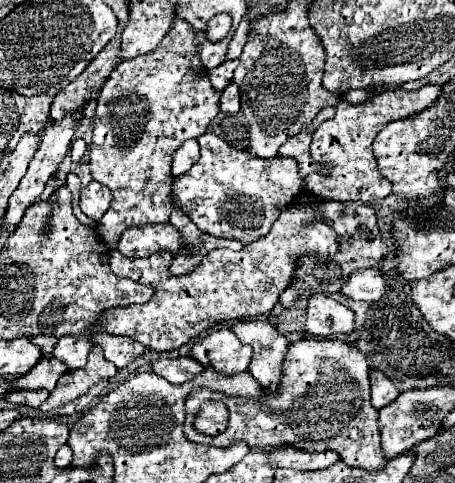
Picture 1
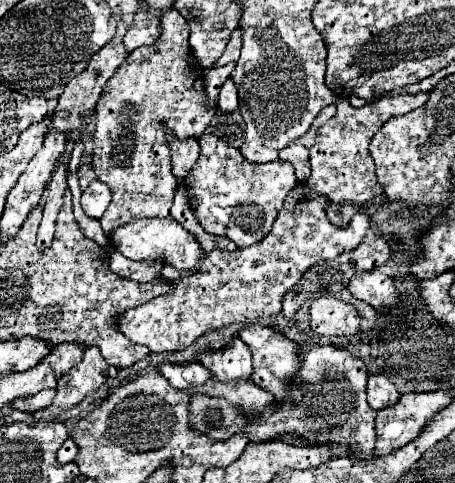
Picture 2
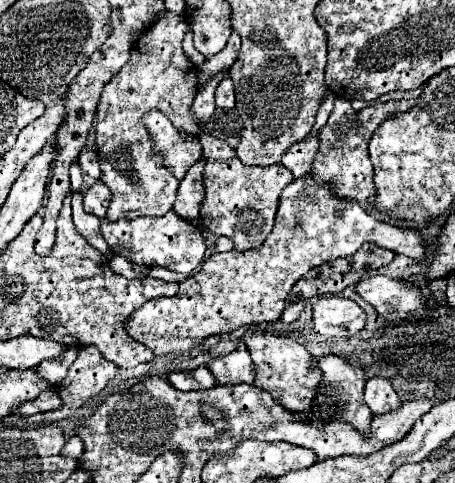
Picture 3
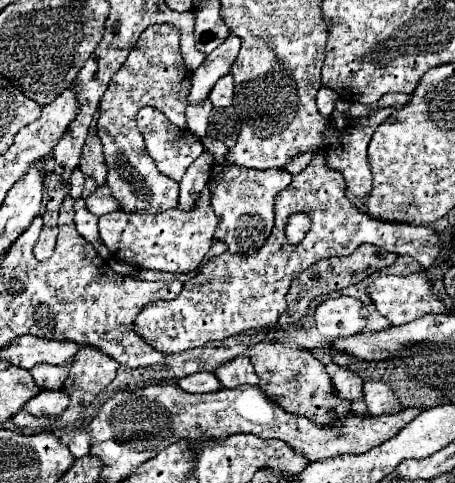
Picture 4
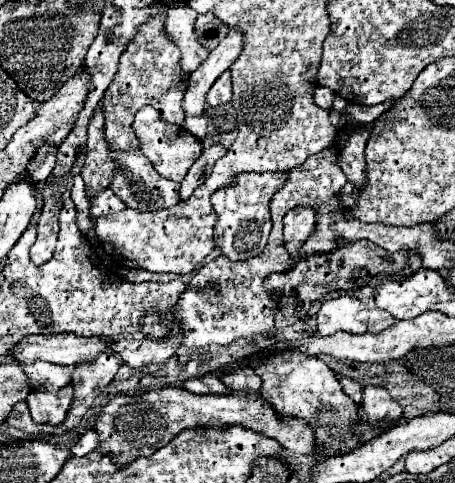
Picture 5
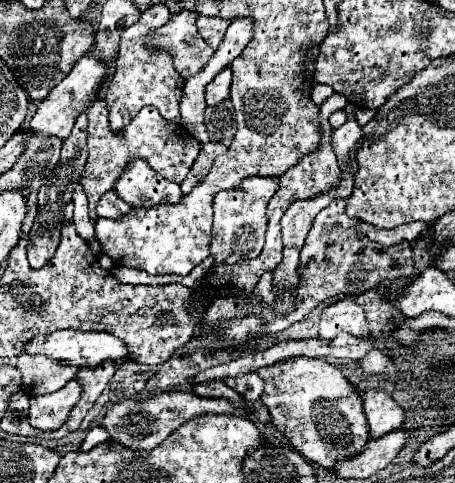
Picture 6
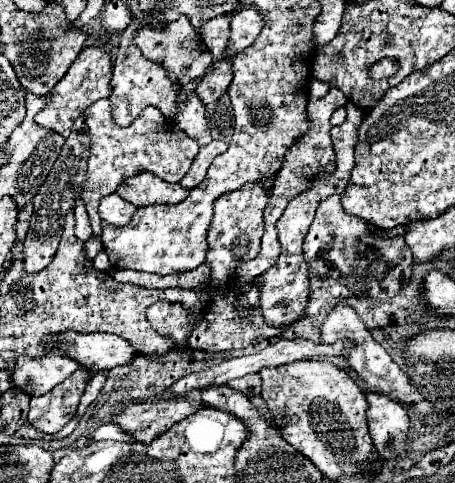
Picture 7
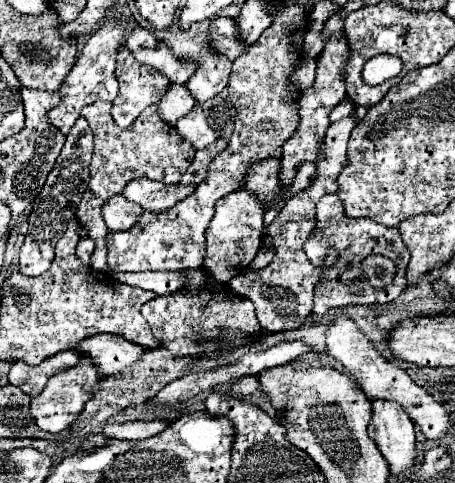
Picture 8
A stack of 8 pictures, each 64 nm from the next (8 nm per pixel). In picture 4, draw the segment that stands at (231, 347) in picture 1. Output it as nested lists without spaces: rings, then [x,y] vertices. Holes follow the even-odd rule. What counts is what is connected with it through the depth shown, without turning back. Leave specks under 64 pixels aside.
[[[246,354],[238,356],[232,362],[222,364],[220,368],[216,368],[216,378],[222,382],[224,388],[238,388],[242,384],[258,384],[258,376],[254,374],[254,368],[248,360]]]

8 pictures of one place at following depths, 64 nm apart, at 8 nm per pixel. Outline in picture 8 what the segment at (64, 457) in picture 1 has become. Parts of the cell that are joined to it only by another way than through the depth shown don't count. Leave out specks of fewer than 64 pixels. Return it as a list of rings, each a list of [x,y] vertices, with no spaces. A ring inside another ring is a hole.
[[[150,420],[150,422],[124,422],[124,424],[108,424],[104,428],[104,434],[110,438],[120,438],[120,440],[142,440],[148,436],[154,436],[158,432],[162,432],[168,426],[168,422],[164,420]]]

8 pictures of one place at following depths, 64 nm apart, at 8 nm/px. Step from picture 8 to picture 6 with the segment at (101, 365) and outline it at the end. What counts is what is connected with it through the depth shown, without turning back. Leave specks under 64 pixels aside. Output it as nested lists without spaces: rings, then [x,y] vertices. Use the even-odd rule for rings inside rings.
[[[60,330],[60,332],[52,332],[48,336],[36,336],[34,340],[28,342],[28,354],[46,354],[54,360],[60,360],[60,362],[68,362],[72,366],[78,366],[78,368],[96,368],[100,366],[102,362],[106,360],[112,360],[112,362],[124,362],[128,360],[128,348],[126,344],[116,338],[116,336],[110,336],[106,332],[78,332],[78,330]]]

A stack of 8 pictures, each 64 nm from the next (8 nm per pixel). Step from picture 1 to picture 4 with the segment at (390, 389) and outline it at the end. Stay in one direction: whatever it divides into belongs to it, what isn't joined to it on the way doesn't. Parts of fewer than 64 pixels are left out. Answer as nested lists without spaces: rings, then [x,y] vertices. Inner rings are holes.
[[[366,382],[364,384],[364,402],[370,416],[398,414],[402,410],[398,398],[384,382]]]

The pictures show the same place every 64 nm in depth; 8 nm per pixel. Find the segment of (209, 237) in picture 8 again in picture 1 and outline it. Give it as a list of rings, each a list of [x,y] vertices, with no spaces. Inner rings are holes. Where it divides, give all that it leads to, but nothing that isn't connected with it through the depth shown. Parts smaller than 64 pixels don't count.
[[[202,134],[198,138],[198,144],[200,144],[200,160],[184,176],[174,178],[174,184],[172,184],[174,204],[178,204],[182,212],[188,214],[190,220],[202,232],[212,236],[232,238],[246,246],[262,238],[264,234],[268,234],[278,214],[290,204],[292,196],[296,196],[302,190],[302,178],[298,176],[296,162],[292,158],[282,158],[282,156],[276,156],[272,160],[260,160],[260,158],[248,156],[246,150],[232,148],[216,134]]]

